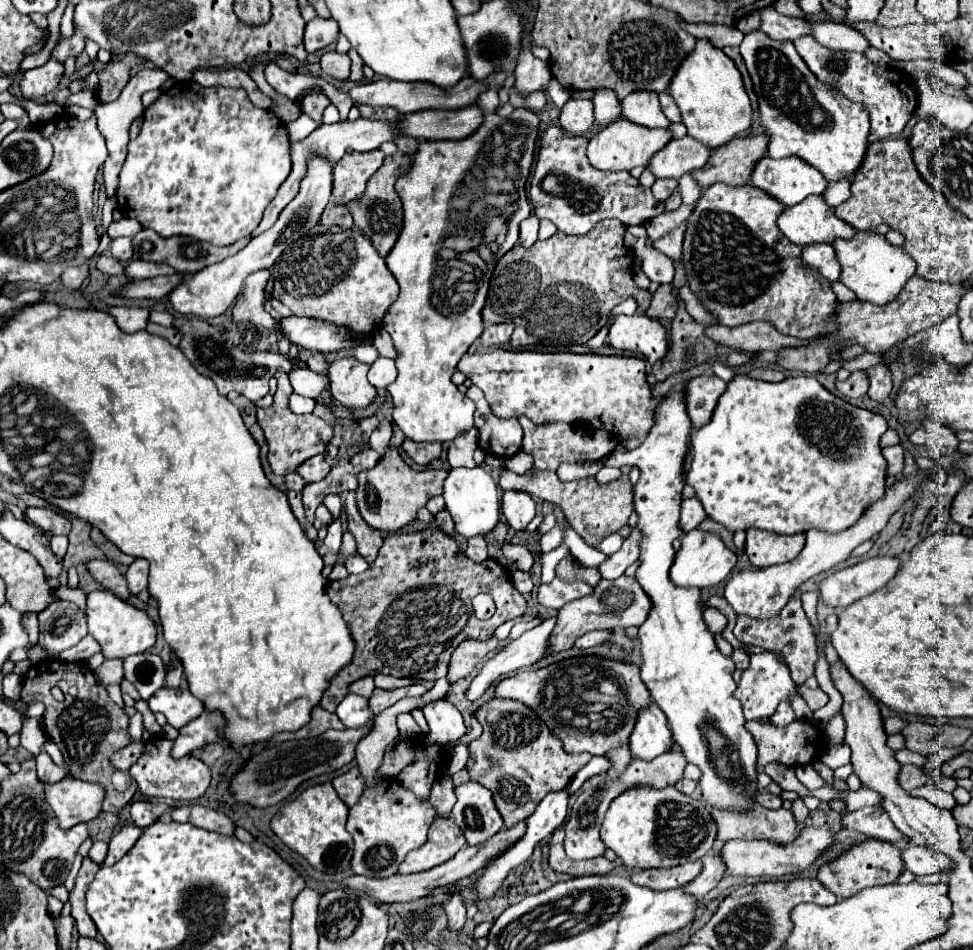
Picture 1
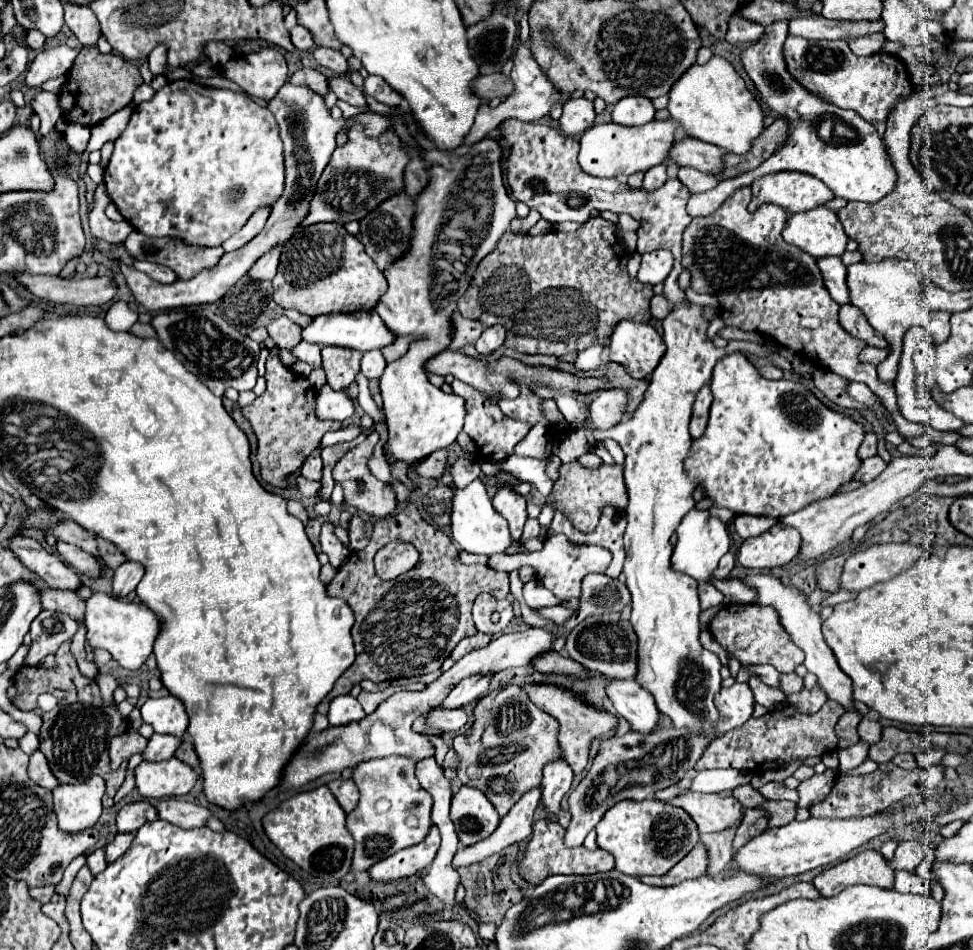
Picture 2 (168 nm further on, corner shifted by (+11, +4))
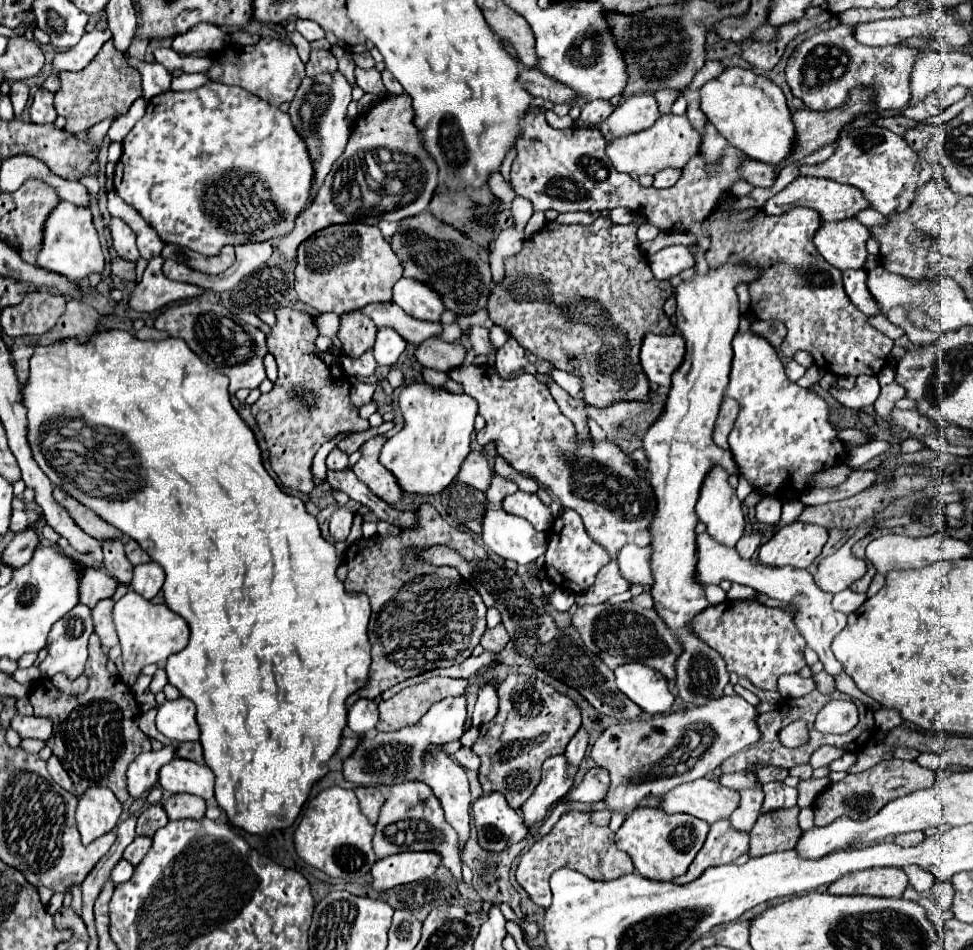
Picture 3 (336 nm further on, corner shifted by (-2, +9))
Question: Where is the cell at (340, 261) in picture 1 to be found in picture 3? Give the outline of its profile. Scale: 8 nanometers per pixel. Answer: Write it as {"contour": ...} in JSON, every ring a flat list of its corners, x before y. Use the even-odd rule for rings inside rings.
{"contour":[[361,222,335,224,335,226,327,226,325,230,313,234,299,246,297,268,295,268,295,290,299,294,299,300,315,308,317,312,345,314,349,310,359,310,373,302,389,302,391,288,401,278,401,274,403,274,403,266,377,226,369,226]]}

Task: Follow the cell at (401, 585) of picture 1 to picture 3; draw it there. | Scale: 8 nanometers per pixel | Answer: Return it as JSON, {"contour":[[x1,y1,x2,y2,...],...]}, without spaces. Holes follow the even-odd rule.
{"contour":[[431,504,419,506,419,528,417,530,403,530,397,536,381,536,381,538,375,536,369,540,361,538,347,546,345,556,343,556,343,560,347,558,347,568,349,568,345,590,347,592,365,592,373,606,373,614,371,614,371,622,369,622,369,642,373,646,371,678,369,678,369,686,355,692,357,698,373,700,373,698,381,696,385,690,389,690,391,686,395,686,411,676,423,674,433,668,447,668,447,666,461,664,463,660,467,660,471,656,473,648,479,644,483,632,487,630,487,626,485,626,487,608,485,608,481,596,477,594,477,590,473,590,473,586,469,586,469,582,465,582,457,574,455,568,433,566,427,562,413,562,411,566,403,566,403,556,409,550,421,552,421,550,427,550,427,548,439,546,439,544,457,550,459,554,463,554,469,560,487,558,487,552,471,538,471,534,449,526]]}

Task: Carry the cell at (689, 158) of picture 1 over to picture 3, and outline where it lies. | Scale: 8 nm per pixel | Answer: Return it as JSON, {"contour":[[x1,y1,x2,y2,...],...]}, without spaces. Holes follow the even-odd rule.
{"contour":[[745,162,745,180,753,186,759,186,759,188,771,188,775,184,775,178,777,178,777,172,773,166,769,164,763,164,763,162]]}

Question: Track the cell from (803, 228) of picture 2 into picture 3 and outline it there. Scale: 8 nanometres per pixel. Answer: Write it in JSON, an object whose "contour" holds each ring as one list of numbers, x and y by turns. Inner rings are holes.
{"contour":[[857,220,853,222,823,222,815,234,819,254,837,270,863,270,867,260,865,242,871,232]]}

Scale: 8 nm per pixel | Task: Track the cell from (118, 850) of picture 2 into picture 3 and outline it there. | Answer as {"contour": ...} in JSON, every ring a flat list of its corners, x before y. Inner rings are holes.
{"contour":[[137,836,137,838,131,842,131,846,129,846,129,848,125,848,123,858,125,858,125,860,129,860,133,866,139,866,139,864,141,864,141,860,145,858,145,854,149,852,151,844,153,844,153,840,151,840,151,838,147,838,147,836]]}

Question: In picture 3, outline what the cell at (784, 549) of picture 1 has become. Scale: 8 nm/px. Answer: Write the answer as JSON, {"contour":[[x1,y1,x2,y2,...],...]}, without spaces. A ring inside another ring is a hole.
{"contour":[[793,522,777,530,769,542,765,542,759,548,759,560,767,566,793,566,793,568,809,568,815,558,821,554,823,546,827,544,827,530,815,524,803,524,803,522]]}

